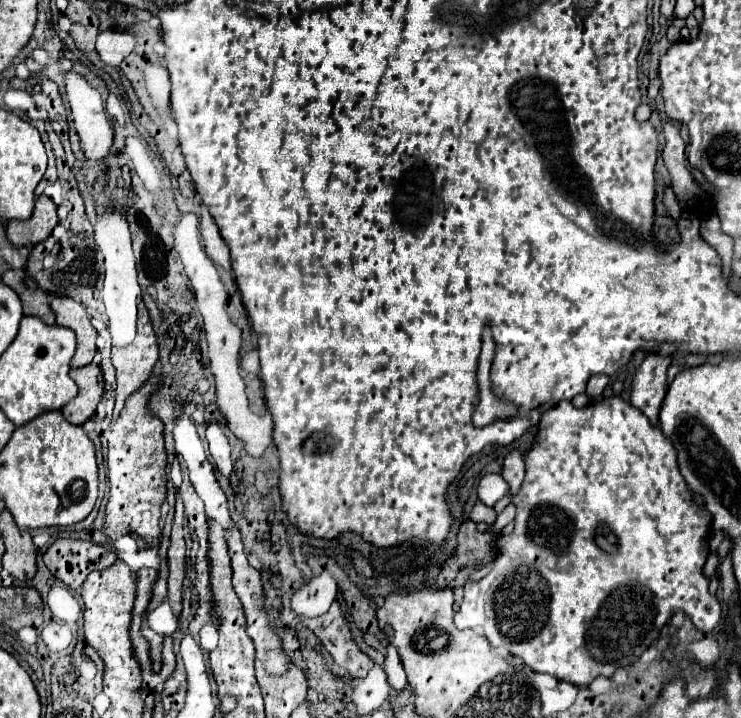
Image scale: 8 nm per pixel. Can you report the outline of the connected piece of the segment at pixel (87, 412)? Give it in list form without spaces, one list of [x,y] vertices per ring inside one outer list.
[[[95,364],[73,368],[71,378],[79,386],[79,394],[67,406],[61,408],[61,414],[75,426],[85,424],[97,410],[97,404],[103,396],[103,374],[101,368]]]

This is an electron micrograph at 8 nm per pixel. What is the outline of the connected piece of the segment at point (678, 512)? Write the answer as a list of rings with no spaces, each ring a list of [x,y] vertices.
[[[609,396],[597,404],[589,404],[583,408],[575,408],[569,400],[565,400],[545,410],[539,420],[539,432],[529,452],[525,454],[525,480],[521,484],[521,490],[511,498],[511,504],[515,504],[517,508],[515,528],[511,534],[497,540],[493,570],[479,582],[465,582],[465,596],[455,616],[455,626],[459,630],[481,630],[493,648],[503,648],[509,654],[521,658],[531,670],[551,674],[575,686],[589,686],[597,676],[609,678],[617,668],[633,664],[651,646],[659,630],[677,610],[683,610],[701,632],[709,632],[717,626],[721,618],[721,606],[717,596],[709,594],[709,580],[703,574],[705,558],[709,554],[707,538],[711,532],[711,516],[703,500],[699,496],[693,496],[683,476],[679,474],[677,450],[673,448],[673,442],[661,432],[661,428],[653,426],[643,412],[633,408],[623,398]]]

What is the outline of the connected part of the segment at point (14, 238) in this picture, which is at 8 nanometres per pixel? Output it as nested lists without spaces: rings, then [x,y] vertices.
[[[39,196],[35,202],[35,212],[29,220],[11,220],[7,224],[7,238],[15,246],[35,246],[51,236],[57,222],[57,206],[53,200]]]

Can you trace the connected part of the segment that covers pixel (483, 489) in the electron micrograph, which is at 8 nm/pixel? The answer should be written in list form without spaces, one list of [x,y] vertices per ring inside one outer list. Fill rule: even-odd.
[[[487,474],[479,484],[479,500],[487,506],[495,506],[497,500],[501,500],[509,492],[509,486],[505,480],[501,480],[499,474]]]

